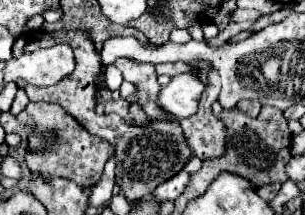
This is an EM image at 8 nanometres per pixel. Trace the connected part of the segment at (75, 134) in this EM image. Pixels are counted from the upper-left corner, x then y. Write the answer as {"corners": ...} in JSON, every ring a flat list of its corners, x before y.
{"corners":[[28,103,26,109,18,113,18,119,22,123,30,123,36,131,48,131,54,135,50,147,46,147,44,153,26,155,26,165,32,173,40,175,42,179,64,177,86,189,94,187,100,181,106,161,114,153,114,147,110,147,108,141,90,135,72,115,68,115,64,109,52,103]]}

